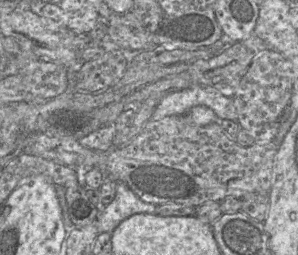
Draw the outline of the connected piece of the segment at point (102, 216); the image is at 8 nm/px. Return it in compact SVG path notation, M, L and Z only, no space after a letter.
M117 181L116 193L113 201L100 209L96 220L98 233L112 233L113 230L125 219L135 214L156 214L159 205L142 201L124 182Z

